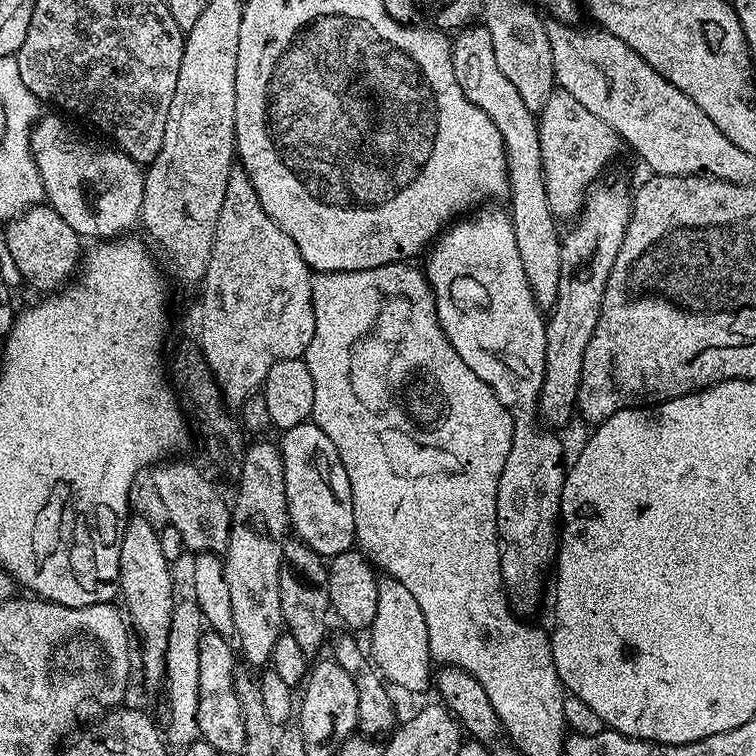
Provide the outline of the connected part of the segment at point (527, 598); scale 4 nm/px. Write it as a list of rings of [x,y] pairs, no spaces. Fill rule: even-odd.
[[[480,206],[475,209],[467,218],[460,218],[451,226],[444,229],[436,237],[434,243],[427,249],[426,257],[428,261],[422,264],[422,271],[428,278],[428,284],[432,288],[432,296],[436,299],[436,317],[454,350],[458,350],[458,358],[494,390],[498,402],[510,414],[512,419],[512,441],[510,442],[510,454],[506,454],[506,466],[502,466],[502,478],[498,478],[498,502],[496,503],[496,529],[500,535],[500,573],[504,579],[505,589],[510,597],[510,604],[513,609],[528,608],[540,596],[540,591],[544,588],[544,575],[549,575],[553,567],[558,551],[558,521],[560,520],[560,491],[564,485],[564,473],[566,471],[566,460],[560,455],[563,454],[564,448],[560,445],[560,440],[555,436],[555,431],[538,423],[538,398],[542,390],[542,382],[546,374],[546,323],[545,313],[540,305],[534,302],[534,294],[530,290],[530,282],[526,280],[526,270],[522,270],[522,258],[518,258],[518,242],[514,238],[514,226],[512,225],[511,215],[504,212],[500,206]]]

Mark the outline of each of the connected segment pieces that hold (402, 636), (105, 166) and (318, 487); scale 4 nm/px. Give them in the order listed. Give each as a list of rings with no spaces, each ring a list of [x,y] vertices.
[[[384,574],[378,578],[378,607],[374,622],[368,629],[368,652],[377,671],[387,683],[408,692],[430,688],[434,676],[434,661],[429,654],[429,630],[418,600],[406,586]]]
[[[41,115],[32,125],[32,157],[38,166],[38,174],[42,178],[44,198],[48,207],[53,208],[81,238],[112,238],[117,234],[129,231],[131,224],[135,225],[140,218],[142,194],[144,193],[145,169],[131,160],[125,152],[107,143],[99,144],[96,140],[87,140],[80,132],[72,132],[65,117]]]
[[[311,420],[285,429],[278,440],[283,455],[289,525],[297,539],[322,558],[349,551],[355,543],[353,496],[334,442]]]

